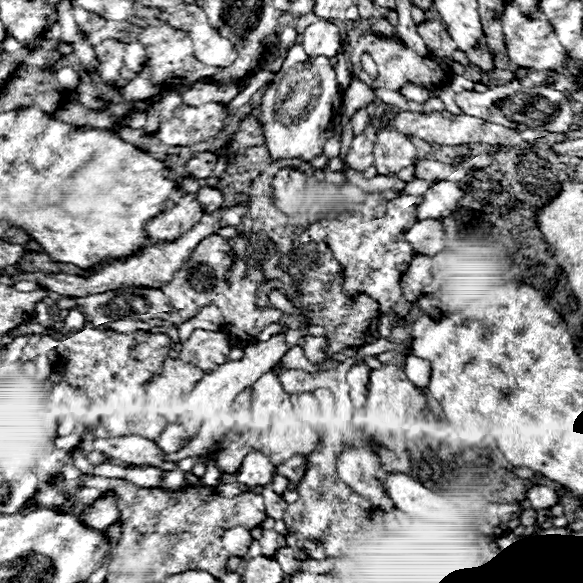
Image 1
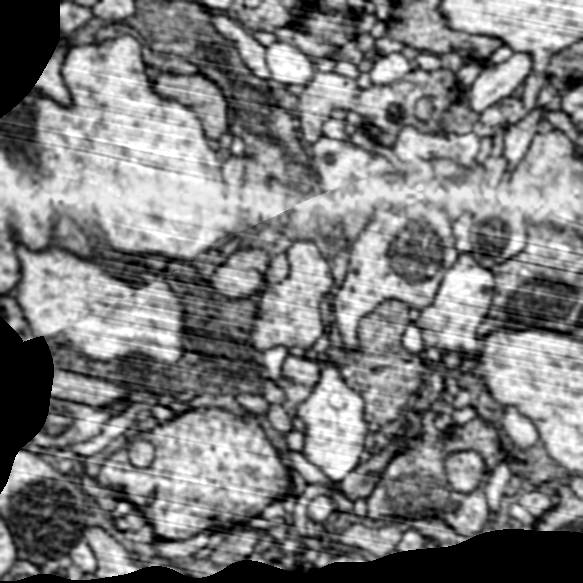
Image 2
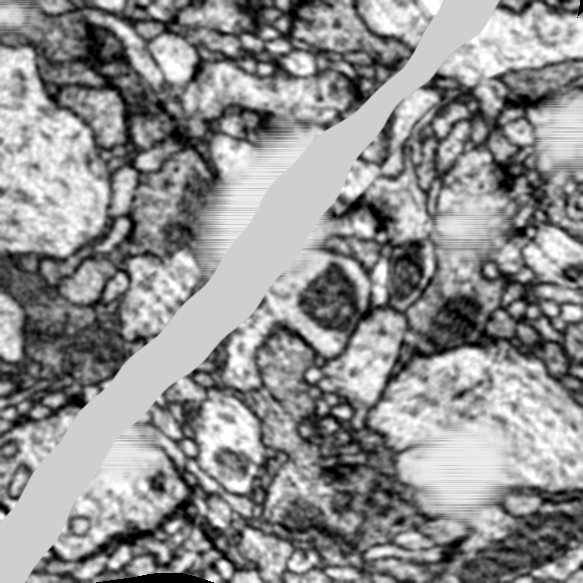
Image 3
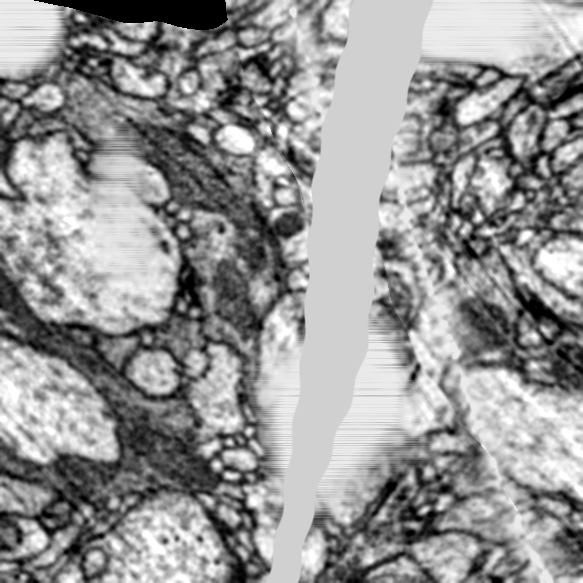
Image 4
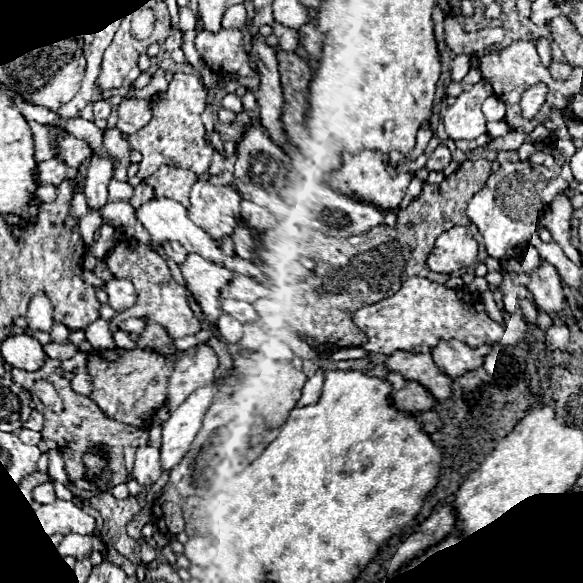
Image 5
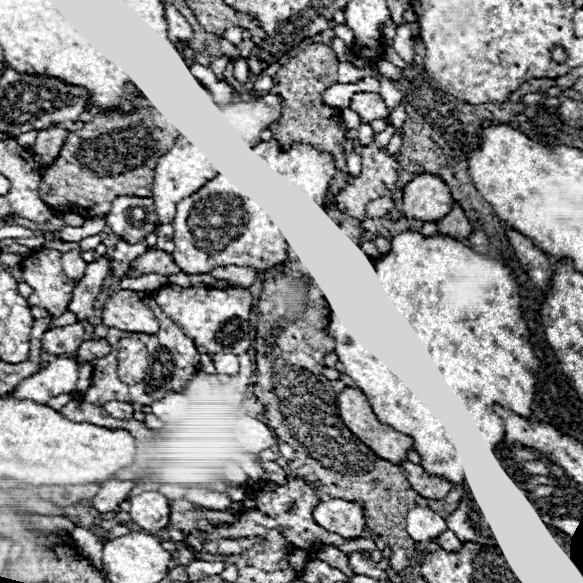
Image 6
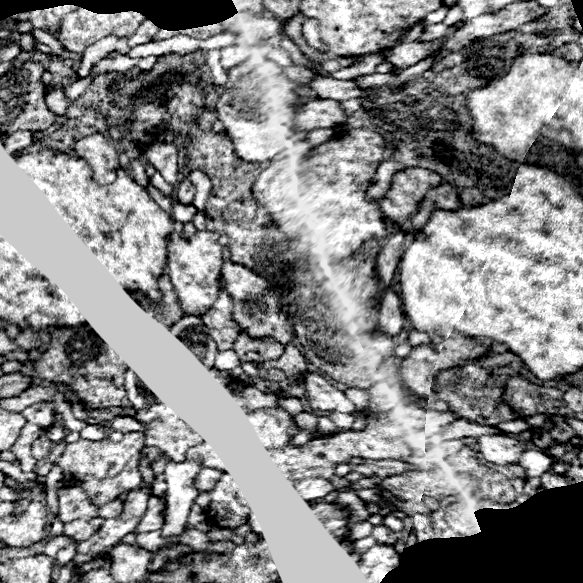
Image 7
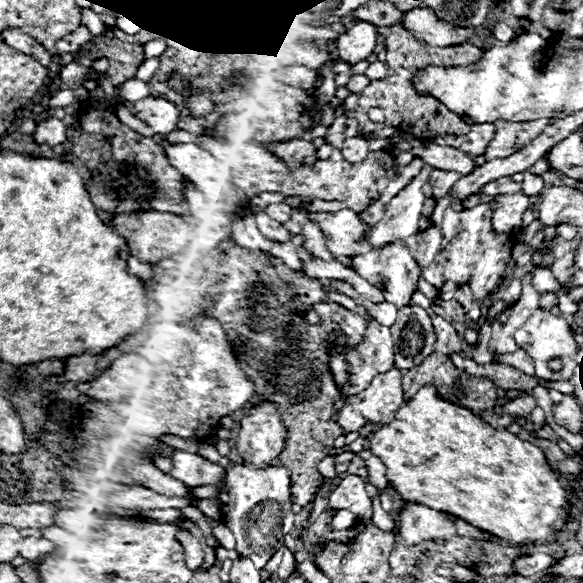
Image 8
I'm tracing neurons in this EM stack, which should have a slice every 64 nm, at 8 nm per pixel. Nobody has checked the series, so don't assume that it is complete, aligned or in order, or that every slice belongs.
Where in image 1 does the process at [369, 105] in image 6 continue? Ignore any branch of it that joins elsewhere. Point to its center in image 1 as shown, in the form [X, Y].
[359, 153]

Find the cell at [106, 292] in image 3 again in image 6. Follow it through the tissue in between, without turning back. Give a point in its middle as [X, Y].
[379, 206]

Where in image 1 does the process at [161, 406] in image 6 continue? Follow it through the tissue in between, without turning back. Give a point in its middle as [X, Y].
[257, 469]

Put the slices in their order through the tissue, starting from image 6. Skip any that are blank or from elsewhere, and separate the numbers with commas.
6, 4, 2, 3, 7, 8, 5, 1

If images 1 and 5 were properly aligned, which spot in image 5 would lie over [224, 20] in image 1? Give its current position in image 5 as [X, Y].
[563, 96]

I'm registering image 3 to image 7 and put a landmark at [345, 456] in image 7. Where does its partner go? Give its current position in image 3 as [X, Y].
[256, 79]

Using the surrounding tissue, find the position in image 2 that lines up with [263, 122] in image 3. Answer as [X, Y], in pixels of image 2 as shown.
[366, 124]

